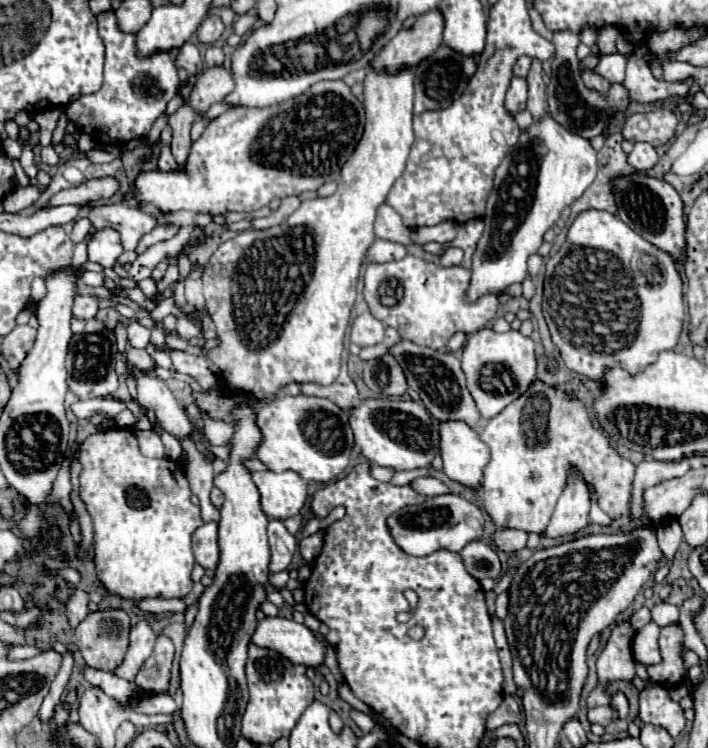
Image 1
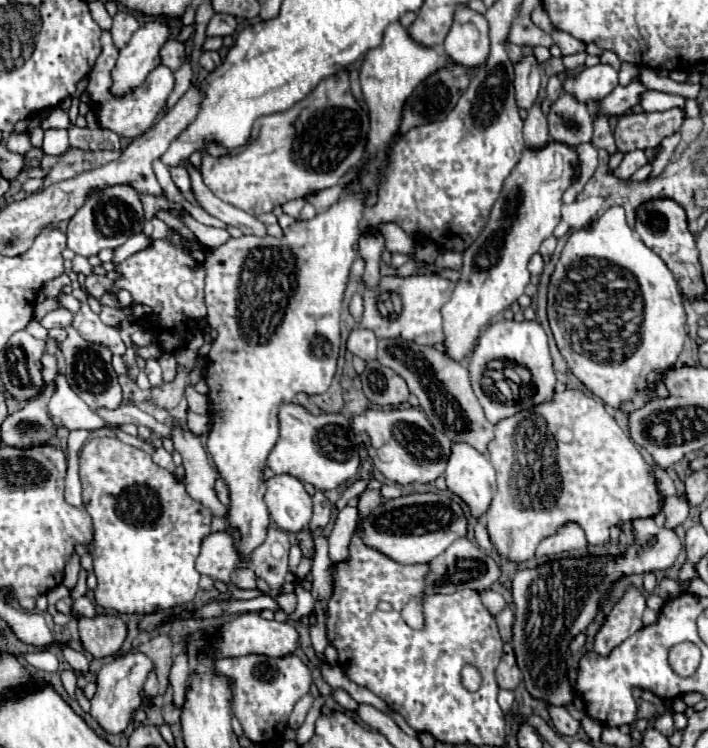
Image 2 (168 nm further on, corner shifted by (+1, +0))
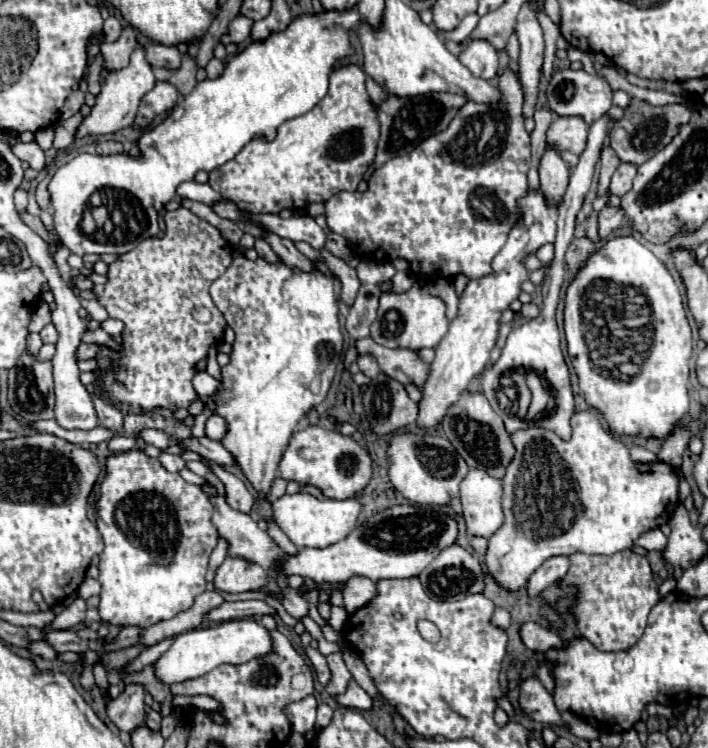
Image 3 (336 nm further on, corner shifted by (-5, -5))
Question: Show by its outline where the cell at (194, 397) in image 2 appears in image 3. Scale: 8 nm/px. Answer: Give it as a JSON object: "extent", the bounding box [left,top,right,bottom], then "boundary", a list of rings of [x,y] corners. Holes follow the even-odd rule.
{"extent":[206,414,226,440],"boundary":[[[212,414],[206,420],[206,436],[212,438],[212,440],[222,440],[224,434],[226,434],[226,422],[224,422],[224,418],[218,416],[218,414]]]}

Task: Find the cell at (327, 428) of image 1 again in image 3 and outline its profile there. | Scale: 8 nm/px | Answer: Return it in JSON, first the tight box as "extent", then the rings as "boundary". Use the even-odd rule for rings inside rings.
{"extent":[280,424,372,500],"boundary":[[[310,424],[292,434],[290,444],[280,460],[280,476],[284,480],[316,486],[326,498],[346,500],[360,494],[372,478],[372,460],[368,450],[364,450],[352,436],[344,436],[334,428]]]}

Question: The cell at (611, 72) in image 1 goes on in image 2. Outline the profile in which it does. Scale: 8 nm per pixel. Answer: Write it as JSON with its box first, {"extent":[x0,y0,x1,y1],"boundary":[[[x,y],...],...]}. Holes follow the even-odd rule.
{"extent":[562,63,618,105],"boundary":[[[598,63],[594,67],[586,67],[578,75],[566,75],[562,89],[570,93],[576,101],[588,105],[604,99],[618,85],[618,71],[610,65]]]}

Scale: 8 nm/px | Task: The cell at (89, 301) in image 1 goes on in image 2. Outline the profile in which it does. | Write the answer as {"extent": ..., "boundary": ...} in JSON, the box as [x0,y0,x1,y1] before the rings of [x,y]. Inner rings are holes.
{"extent":[40,309,74,329],"boundary":[[[56,309],[56,311],[48,313],[46,317],[42,317],[40,323],[46,329],[54,329],[54,327],[62,327],[64,329],[64,327],[68,327],[72,323],[72,319],[74,319],[72,311],[68,311],[68,309]]]}

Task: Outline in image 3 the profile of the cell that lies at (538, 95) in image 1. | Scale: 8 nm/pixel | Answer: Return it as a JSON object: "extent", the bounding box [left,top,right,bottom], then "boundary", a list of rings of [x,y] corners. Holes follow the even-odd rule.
{"extent":[538,146,570,204],"boundary":[[[546,146],[544,156],[540,158],[538,164],[538,174],[540,174],[540,190],[544,192],[546,200],[560,204],[564,190],[568,186],[570,168],[552,146]]]}

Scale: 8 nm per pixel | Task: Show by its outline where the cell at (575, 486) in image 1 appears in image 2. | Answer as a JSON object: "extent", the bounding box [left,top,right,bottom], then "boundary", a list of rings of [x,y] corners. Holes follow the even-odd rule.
{"extent":[536,523,586,557],"boundary":[[[572,523],[572,525],[562,527],[562,531],[558,531],[558,535],[544,539],[538,545],[536,557],[558,555],[558,553],[570,551],[570,549],[582,549],[582,547],[586,547],[586,537],[582,535],[582,529],[576,523]]]}

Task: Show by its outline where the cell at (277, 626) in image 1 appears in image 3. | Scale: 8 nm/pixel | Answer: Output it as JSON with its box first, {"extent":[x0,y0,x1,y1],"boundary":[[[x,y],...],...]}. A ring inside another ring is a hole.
{"extent":[156,620,270,684],"boundary":[[[228,620],[210,628],[196,628],[176,636],[172,648],[156,660],[156,676],[164,684],[176,684],[204,676],[220,664],[244,664],[270,652],[270,632],[256,620]]]}

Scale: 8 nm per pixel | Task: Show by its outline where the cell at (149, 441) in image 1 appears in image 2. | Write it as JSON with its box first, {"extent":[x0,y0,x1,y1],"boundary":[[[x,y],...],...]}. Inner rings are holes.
{"extent":[152,449,176,475],"boundary":[[[158,449],[158,451],[154,451],[152,459],[154,459],[154,463],[156,463],[156,465],[164,467],[164,469],[166,469],[166,471],[170,471],[172,475],[176,473],[176,465],[174,465],[174,461],[172,461],[172,455],[170,455],[166,449]]]}

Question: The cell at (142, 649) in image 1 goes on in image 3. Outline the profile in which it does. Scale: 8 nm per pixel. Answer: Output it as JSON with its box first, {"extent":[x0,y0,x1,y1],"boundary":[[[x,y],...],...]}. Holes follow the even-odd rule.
{"extent":[106,684,146,732],"boundary":[[[126,684],[118,698],[110,700],[106,704],[108,718],[122,730],[132,732],[136,730],[146,716],[146,704],[144,704],[144,686],[140,684]]]}

